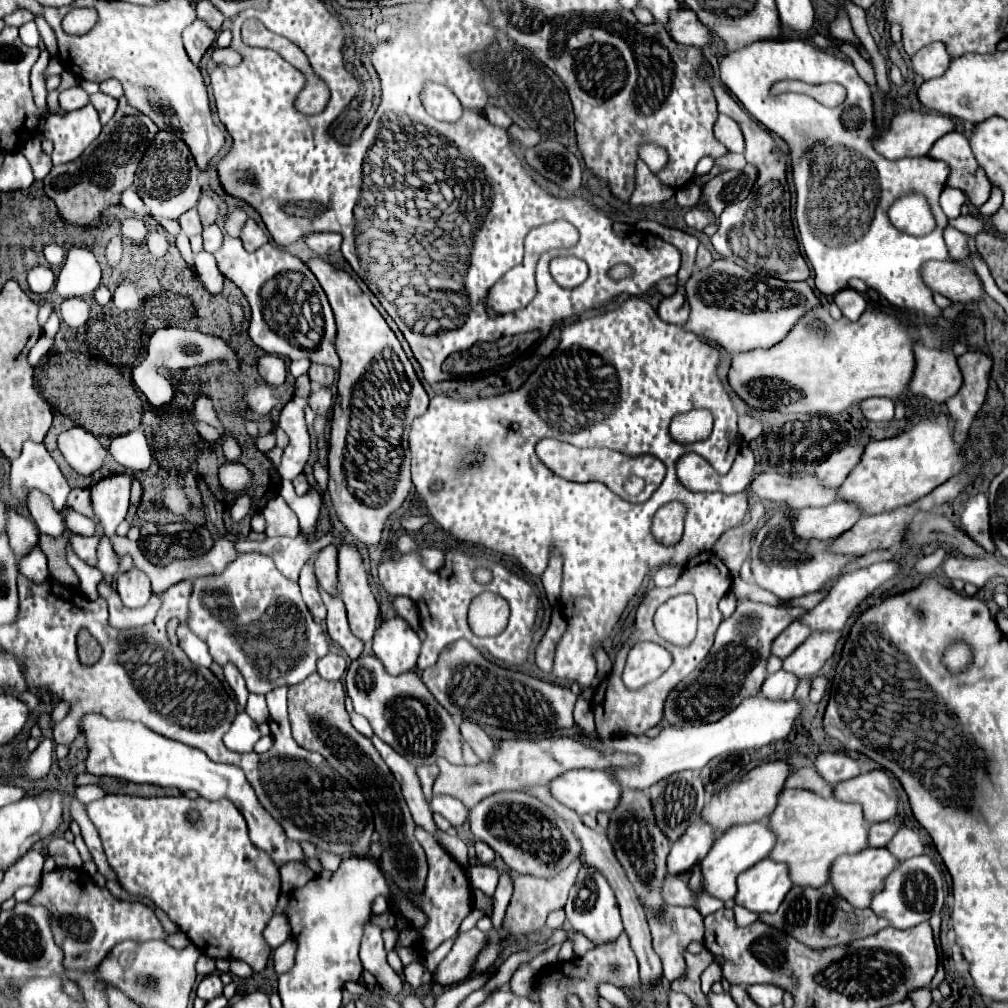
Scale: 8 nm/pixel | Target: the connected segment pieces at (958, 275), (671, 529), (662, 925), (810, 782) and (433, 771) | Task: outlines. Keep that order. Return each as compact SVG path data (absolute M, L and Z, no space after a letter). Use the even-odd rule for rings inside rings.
M927 262L923 266L923 282L951 302L981 304L983 302L983 282L981 278L961 262Z
M669 502L661 506L653 518L653 536L663 544L675 544L681 540L687 508L681 502Z
M667 906L667 912L655 920L651 912L647 912L653 950L663 962L663 976L673 982L683 976L683 948L689 942L703 938L703 918L695 908Z
M809 766L809 768L799 768L789 776L787 788L807 788L813 792L821 792L821 796L831 796L835 786L825 782L823 776L813 766Z
M439 766L419 768L419 770L417 770L417 774L419 774L421 786L423 786L423 794L425 794L425 798L429 800L429 798L431 798L431 786L433 786L433 782L435 782L435 780L437 780L437 776L439 776Z

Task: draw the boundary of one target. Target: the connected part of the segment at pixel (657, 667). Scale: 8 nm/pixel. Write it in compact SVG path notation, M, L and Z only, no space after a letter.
M637 642L629 651L622 680L629 690L643 687L673 664L671 652L655 642Z

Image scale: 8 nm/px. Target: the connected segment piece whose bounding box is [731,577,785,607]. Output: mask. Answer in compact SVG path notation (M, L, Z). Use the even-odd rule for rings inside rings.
M740 577L733 578L731 590L738 599L749 598L753 601L764 602L774 607L784 605L785 600L776 597L774 594L763 591L762 588L755 584L747 583Z

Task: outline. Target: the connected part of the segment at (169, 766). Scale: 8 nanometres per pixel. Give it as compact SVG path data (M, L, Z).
M87 714L83 718L81 730L87 734L87 746L89 746L89 758L87 758L87 770L95 776L113 776L127 782L137 784L157 784L157 786L171 786L179 788L181 792L195 790L207 800L231 800L241 814L247 820L249 836L257 848L263 848L273 856L273 862L277 866L285 862L301 862L305 858L303 848L297 842L289 842L283 836L283 828L269 816L269 812L259 804L251 784L247 782L241 768L217 764L205 756L203 750L191 748L187 744L169 740L161 734L155 734L141 722L129 722L129 720L107 720L99 714Z

